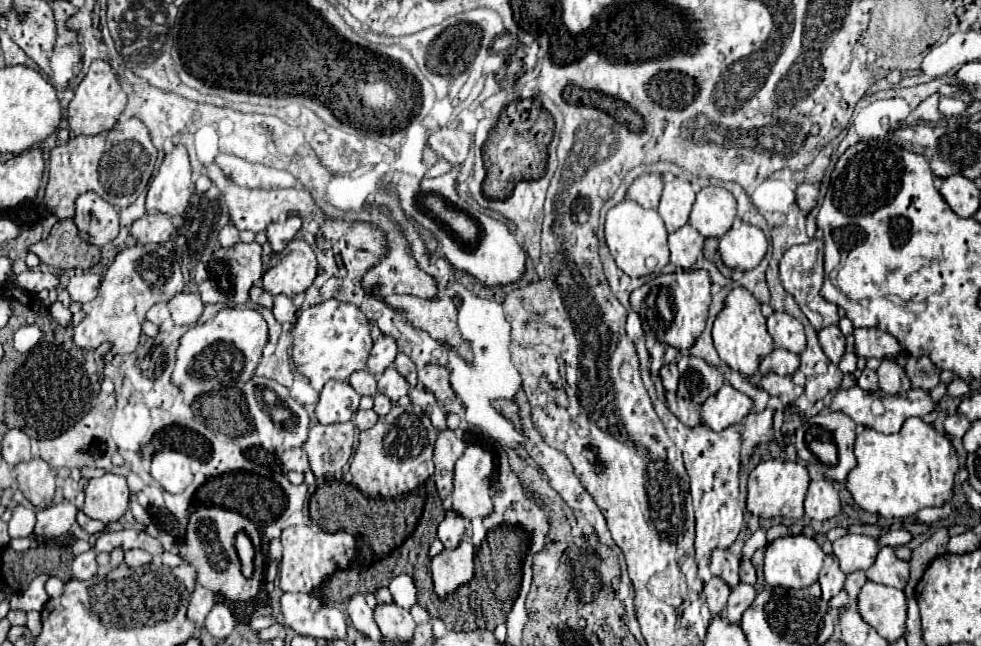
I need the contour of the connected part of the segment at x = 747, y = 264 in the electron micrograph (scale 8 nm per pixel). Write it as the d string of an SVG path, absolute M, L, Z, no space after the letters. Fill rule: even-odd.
M737 219L735 225L719 239L719 253L729 269L751 271L765 257L767 245L769 243L759 227Z

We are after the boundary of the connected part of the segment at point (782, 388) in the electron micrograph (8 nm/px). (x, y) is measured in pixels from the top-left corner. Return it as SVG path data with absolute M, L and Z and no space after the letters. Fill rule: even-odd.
M776 373L762 376L759 385L769 395L779 397L785 405L794 404L804 393L803 387L794 384L791 376L779 376Z

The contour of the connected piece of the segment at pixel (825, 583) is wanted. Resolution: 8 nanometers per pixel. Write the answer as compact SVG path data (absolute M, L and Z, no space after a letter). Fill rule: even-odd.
M827 555L821 575L819 575L819 584L823 589L823 601L829 601L831 597L835 597L845 583L845 573L841 571L837 557L835 555Z

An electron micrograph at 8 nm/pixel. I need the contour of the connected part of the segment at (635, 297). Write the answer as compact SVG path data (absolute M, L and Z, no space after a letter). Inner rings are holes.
M677 271L671 275L659 275L645 283L629 297L631 307L639 313L641 321L655 333L657 341L667 343L679 351L687 351L695 345L697 337L705 329L707 311L711 305L711 277L707 271Z

